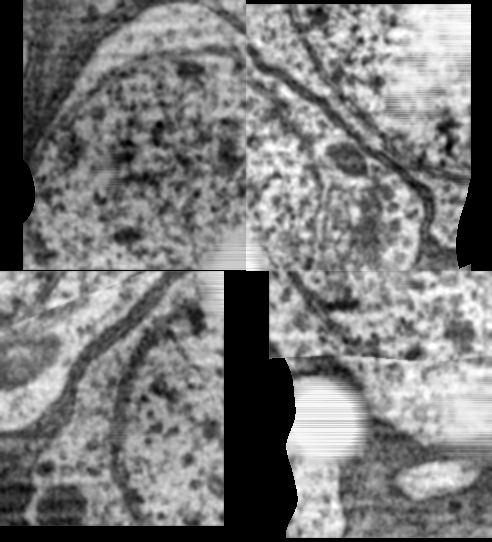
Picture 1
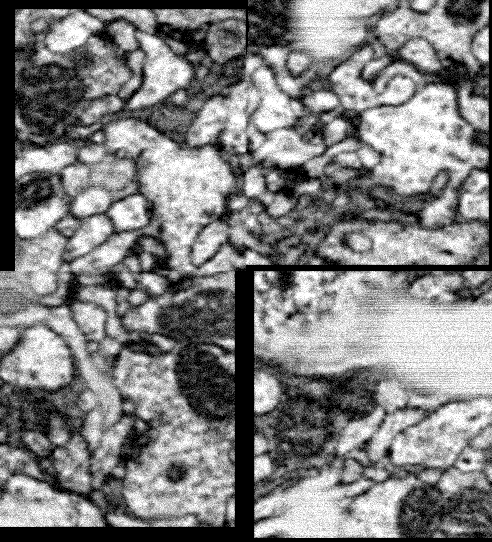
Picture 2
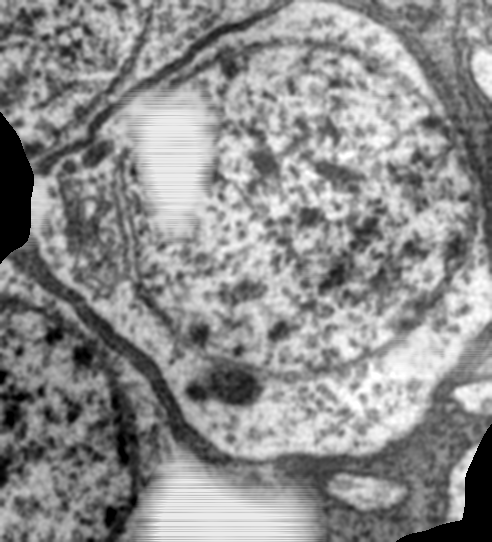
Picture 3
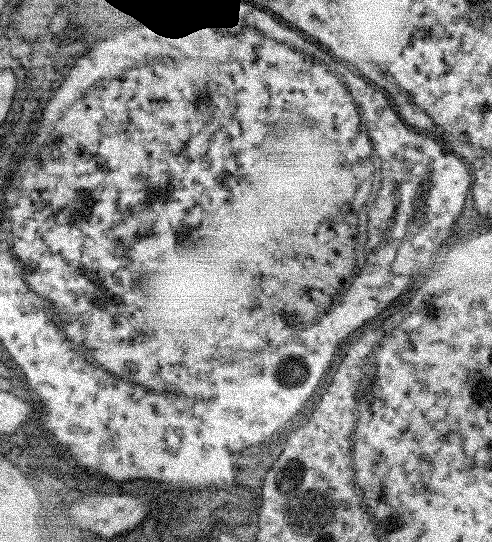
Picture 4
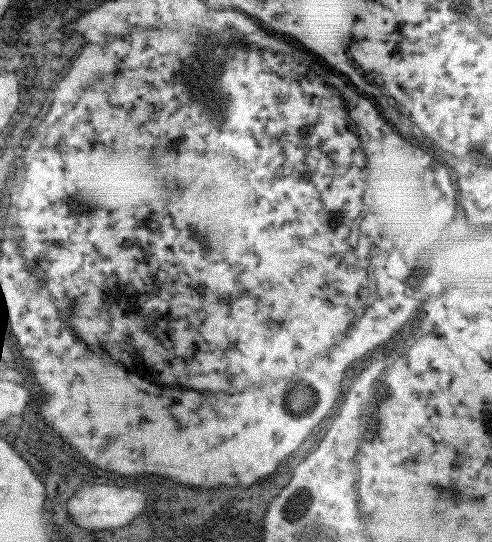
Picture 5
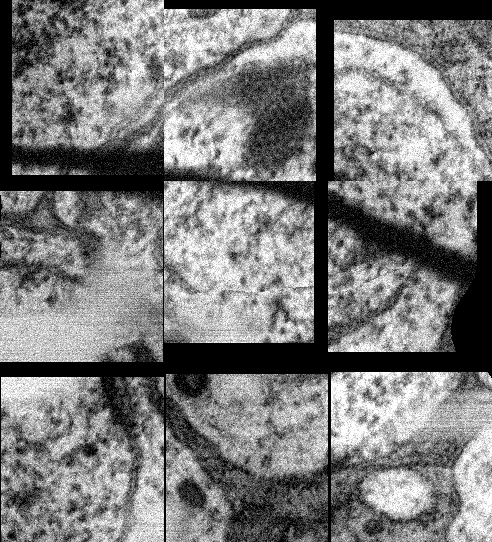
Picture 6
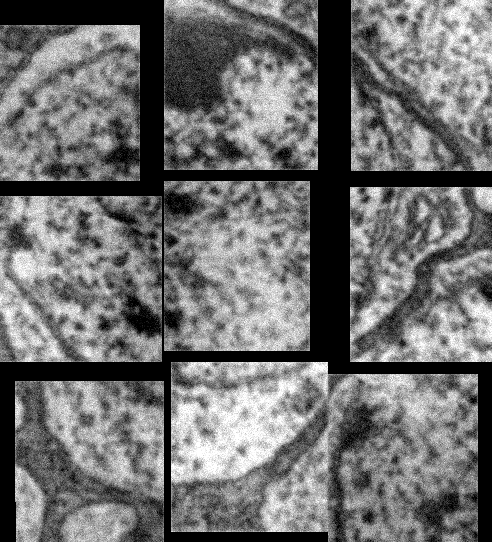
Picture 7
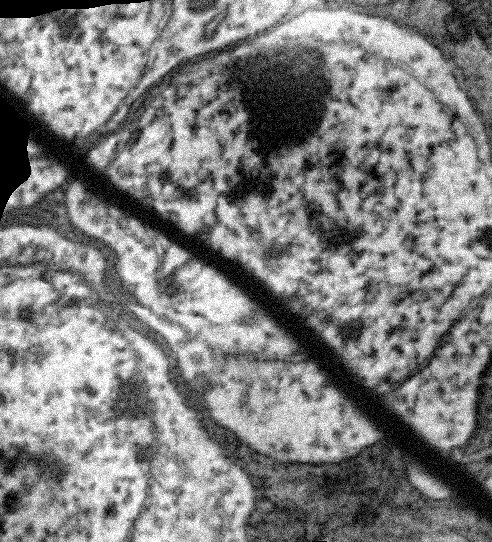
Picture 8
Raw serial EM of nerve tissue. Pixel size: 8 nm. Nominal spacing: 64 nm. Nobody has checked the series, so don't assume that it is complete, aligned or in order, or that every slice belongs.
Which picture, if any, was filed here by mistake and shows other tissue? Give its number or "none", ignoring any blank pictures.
2

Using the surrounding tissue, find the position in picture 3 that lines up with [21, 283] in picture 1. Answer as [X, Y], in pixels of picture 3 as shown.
[180, 295]

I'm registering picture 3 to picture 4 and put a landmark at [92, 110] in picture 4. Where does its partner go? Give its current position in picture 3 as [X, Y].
[399, 91]

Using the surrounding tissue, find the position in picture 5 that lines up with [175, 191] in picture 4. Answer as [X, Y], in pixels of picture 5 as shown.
[186, 181]

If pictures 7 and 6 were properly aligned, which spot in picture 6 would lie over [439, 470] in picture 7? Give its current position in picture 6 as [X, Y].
[32, 464]

